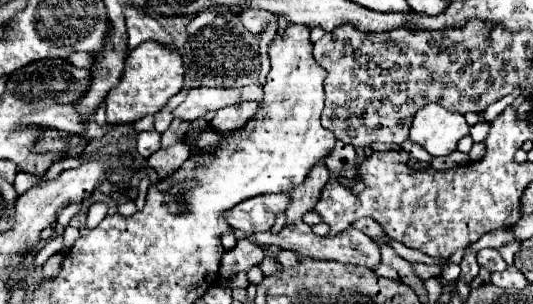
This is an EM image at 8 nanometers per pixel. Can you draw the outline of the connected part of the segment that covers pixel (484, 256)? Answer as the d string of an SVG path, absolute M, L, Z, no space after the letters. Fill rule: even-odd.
M482 248L478 252L478 264L484 266L484 268L488 268L490 272L502 272L502 270L506 270L506 262L504 262L504 258L502 258L502 254L500 254L498 248Z

